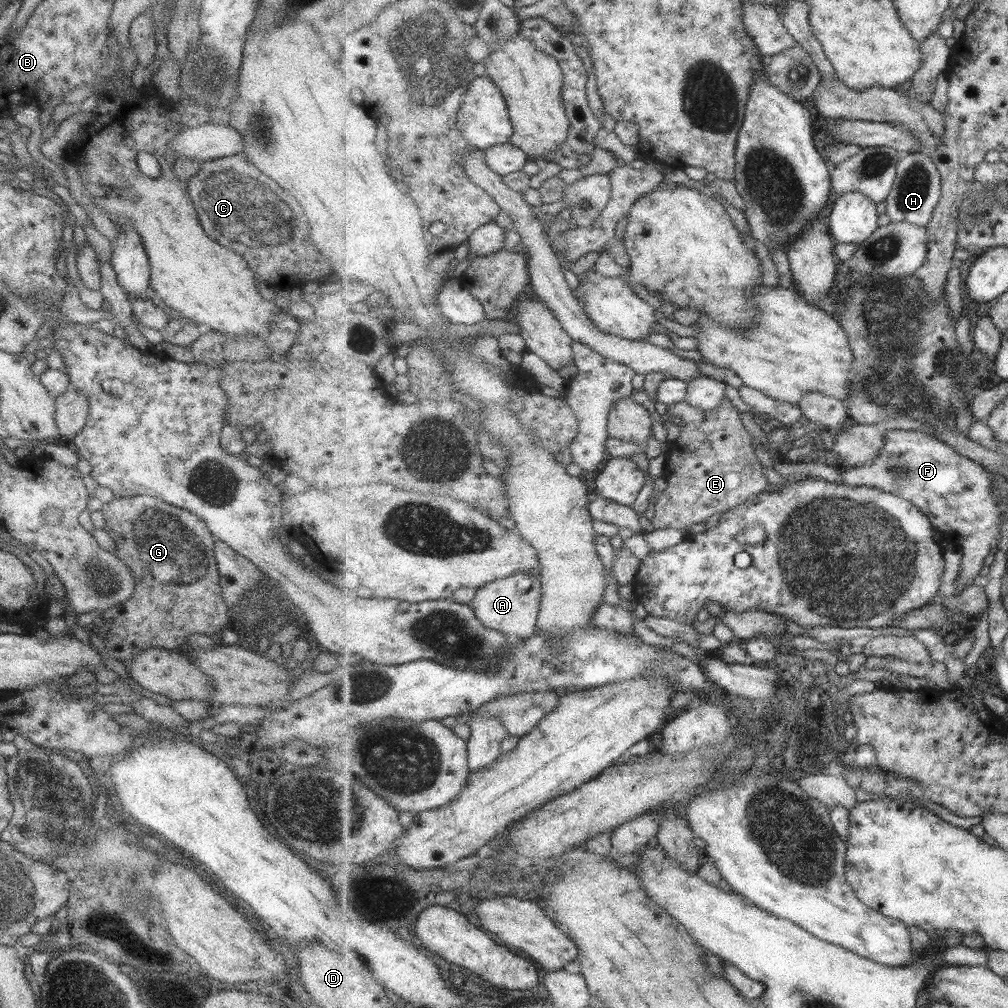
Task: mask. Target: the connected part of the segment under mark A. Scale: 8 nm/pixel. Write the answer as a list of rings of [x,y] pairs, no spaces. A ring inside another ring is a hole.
[[[518,573],[505,579],[495,579],[476,591],[470,602],[483,626],[504,632],[511,640],[535,636],[542,605],[542,579],[529,573]]]

